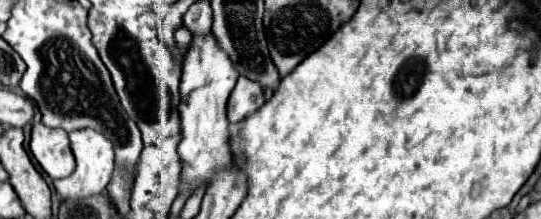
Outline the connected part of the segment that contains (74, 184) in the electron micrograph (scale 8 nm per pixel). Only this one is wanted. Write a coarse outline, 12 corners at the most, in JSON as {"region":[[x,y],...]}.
{"region":[[92,129],[72,131],[76,169],[54,181],[58,197],[104,191],[114,169],[112,143]]}

